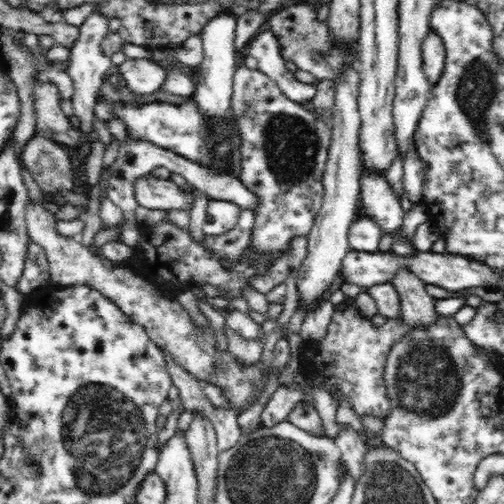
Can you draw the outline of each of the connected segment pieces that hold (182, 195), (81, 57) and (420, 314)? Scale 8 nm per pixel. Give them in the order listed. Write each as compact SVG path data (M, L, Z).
M156 167L134 181L135 197L139 206L164 211L175 208L190 212L194 200L190 187L182 190L169 179L170 174L167 168Z
M92 13L86 20L84 20L84 23L82 23L81 26L79 26L79 35L77 38L77 41L74 42L73 47L70 48L70 60L69 60L69 66L67 68L67 73L69 74L70 78L73 81L73 87L74 87L74 94L71 97L71 101L74 107L74 114L78 119L80 119L80 126L79 128L88 135L88 141L89 138L92 137L92 140L94 140L94 131L93 131L93 120L95 119L95 104L96 99L95 96L100 92L99 88L102 84L102 80L104 80L104 75L112 73L112 70L114 68L114 65L112 61L110 61L110 57L102 51L102 47L100 47L100 42L104 40L104 37L110 33L110 30L108 29L108 21L109 19L100 14L100 13Z
M401 269L390 282L400 295L400 320L408 327L424 328L436 322L435 299L425 290L425 283L408 269Z

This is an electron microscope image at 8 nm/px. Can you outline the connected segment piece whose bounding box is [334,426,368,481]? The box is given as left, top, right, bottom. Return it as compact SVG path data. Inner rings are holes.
M351 426L342 429L334 439L342 454L347 472L355 481L358 480L364 474L364 456L368 445Z

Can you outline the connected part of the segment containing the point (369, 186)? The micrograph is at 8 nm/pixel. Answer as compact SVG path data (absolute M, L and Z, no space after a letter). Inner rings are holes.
M365 173L360 178L360 190L368 219L376 222L384 234L398 231L405 213L401 200L389 187L388 181L375 173Z

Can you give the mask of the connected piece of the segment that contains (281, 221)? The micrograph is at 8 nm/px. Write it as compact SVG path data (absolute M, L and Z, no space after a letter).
M248 67L236 68L233 72L234 96L231 96L232 112L236 132L240 134L242 164L238 165L238 177L255 194L257 207L254 210L254 226L250 236L249 249L241 254L241 260L248 266L268 266L272 254L286 251L295 237L307 237L314 226L323 204L323 174L328 156L331 125L324 119L310 113L300 102L290 100L267 74Z

